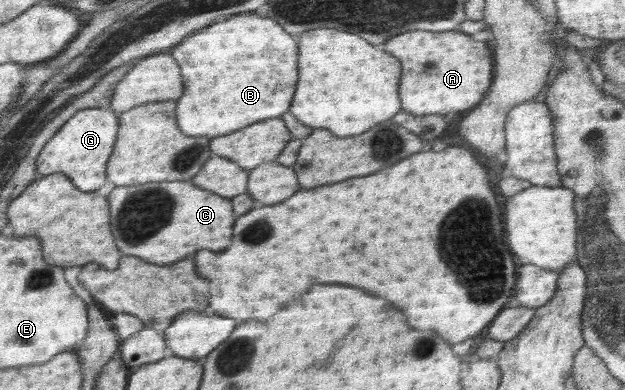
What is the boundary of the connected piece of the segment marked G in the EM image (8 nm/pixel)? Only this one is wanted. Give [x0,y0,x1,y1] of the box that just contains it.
[37,105,120,192]

